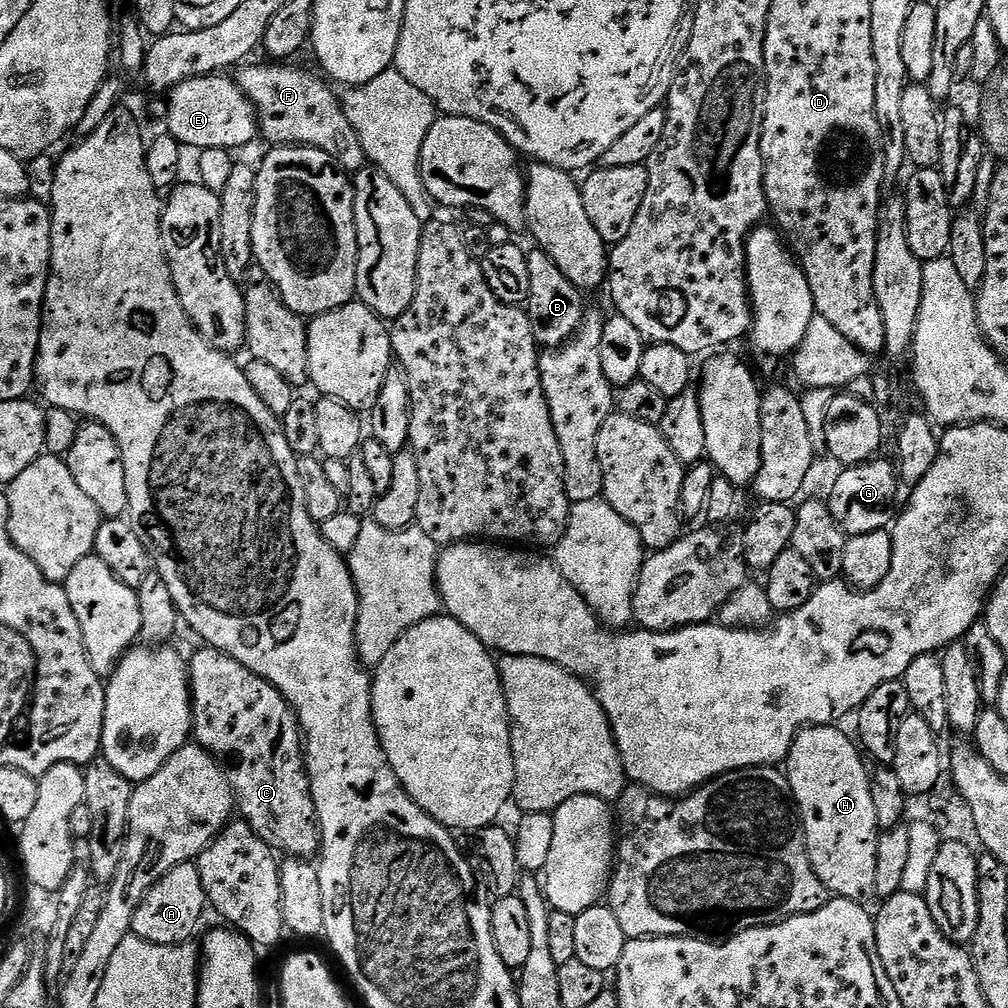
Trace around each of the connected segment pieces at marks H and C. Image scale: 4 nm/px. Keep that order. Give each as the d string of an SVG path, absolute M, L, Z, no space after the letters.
M827 724L801 728L788 752L786 775L792 800L800 814L800 823L804 825L804 845L808 847L814 874L818 874L833 897L868 902L868 899L876 896L874 870L882 829L874 818L874 801L870 799L870 768L864 765L865 757L857 741L838 729Z
M200 646L200 649L193 654L192 660L190 656L187 666L188 687L192 690L192 730L195 743L199 744L202 748L207 748L217 758L229 756L230 759L236 760L236 765L233 766L232 772L230 768L227 777L229 784L232 786L234 804L238 809L239 815L256 831L258 838L266 841L277 853L283 854L283 852L288 852L284 854L292 858L315 857L320 850L320 825L316 823L316 807L314 806L314 798L310 790L310 782L308 781L308 768L304 764L305 742L304 737L300 735L300 724L296 720L296 714L286 702L284 695L270 681L262 679L258 674L254 674L254 670L242 666L242 662L238 662L224 652L219 652L216 648Z

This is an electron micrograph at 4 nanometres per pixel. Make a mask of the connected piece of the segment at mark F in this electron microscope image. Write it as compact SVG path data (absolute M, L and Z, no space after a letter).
M249 63L239 69L241 72L238 75L239 86L244 96L256 107L263 131L280 136L279 143L284 146L307 146L322 150L349 174L355 174L365 167L362 142L350 118L344 113L341 97L332 93L333 85L312 72L287 68L287 63L267 63Z

